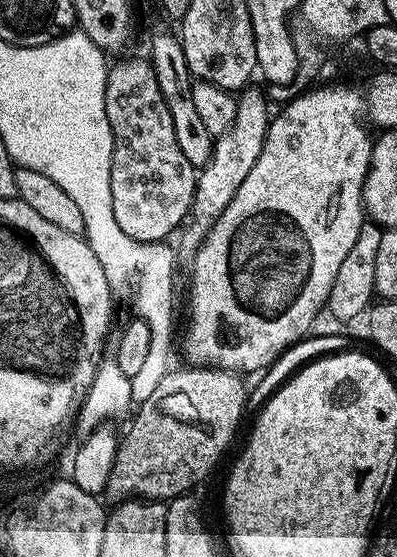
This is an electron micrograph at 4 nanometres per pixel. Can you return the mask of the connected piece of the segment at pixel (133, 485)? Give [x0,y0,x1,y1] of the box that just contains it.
[106,365,247,501]

